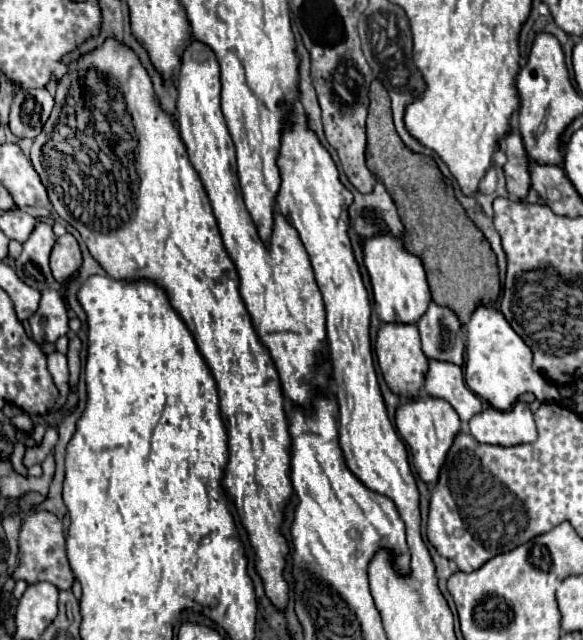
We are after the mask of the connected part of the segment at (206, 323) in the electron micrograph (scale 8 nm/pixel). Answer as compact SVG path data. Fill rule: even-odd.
M109 37L101 47L67 63L67 73L57 81L55 107L43 125L43 131L35 137L29 159L39 173L57 215L81 233L91 255L101 263L107 275L113 279L155 281L167 291L173 309L193 333L197 347L217 381L221 417L229 433L229 463L223 487L233 499L241 523L249 533L267 597L273 605L285 607L287 583L283 581L283 567L289 545L287 539L281 537L279 527L283 523L283 507L293 491L289 479L291 437L287 431L283 391L279 391L279 373L245 309L239 293L237 269L223 247L207 191L187 157L179 129L175 127L173 117L157 103L151 77L131 47Z

